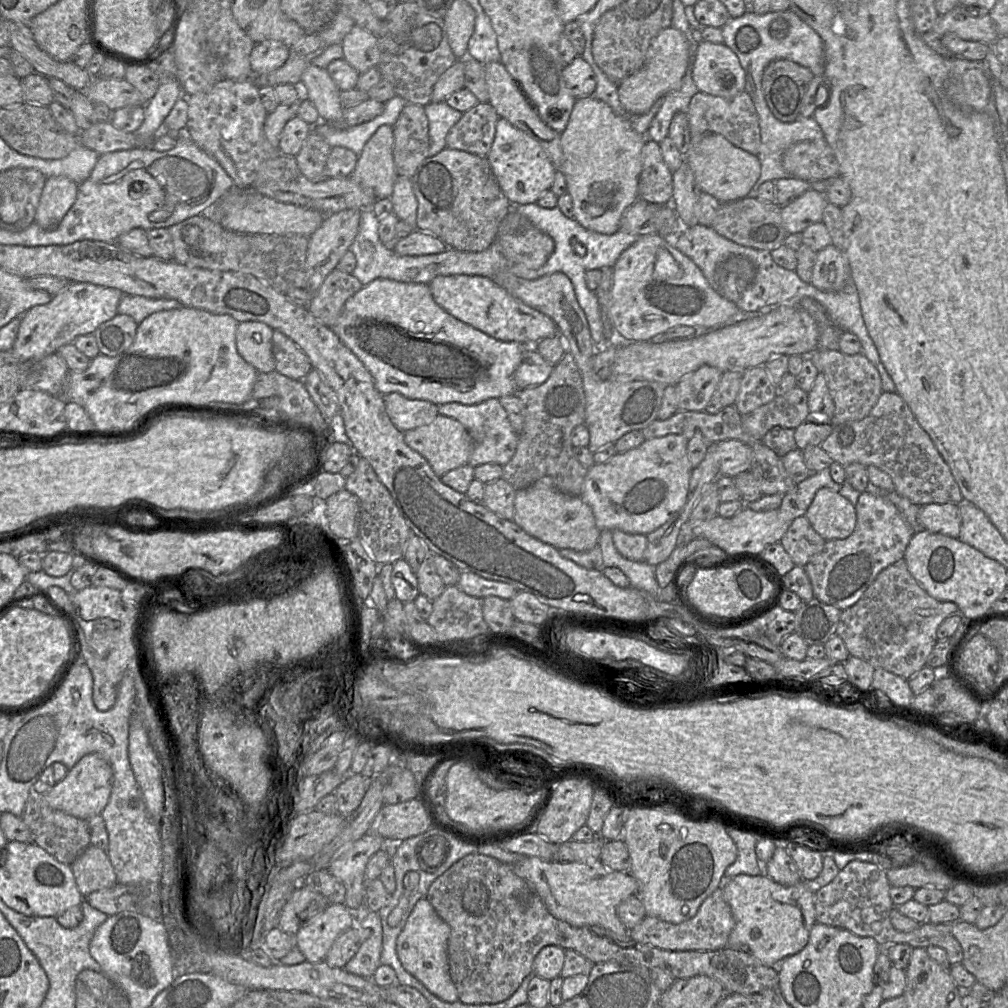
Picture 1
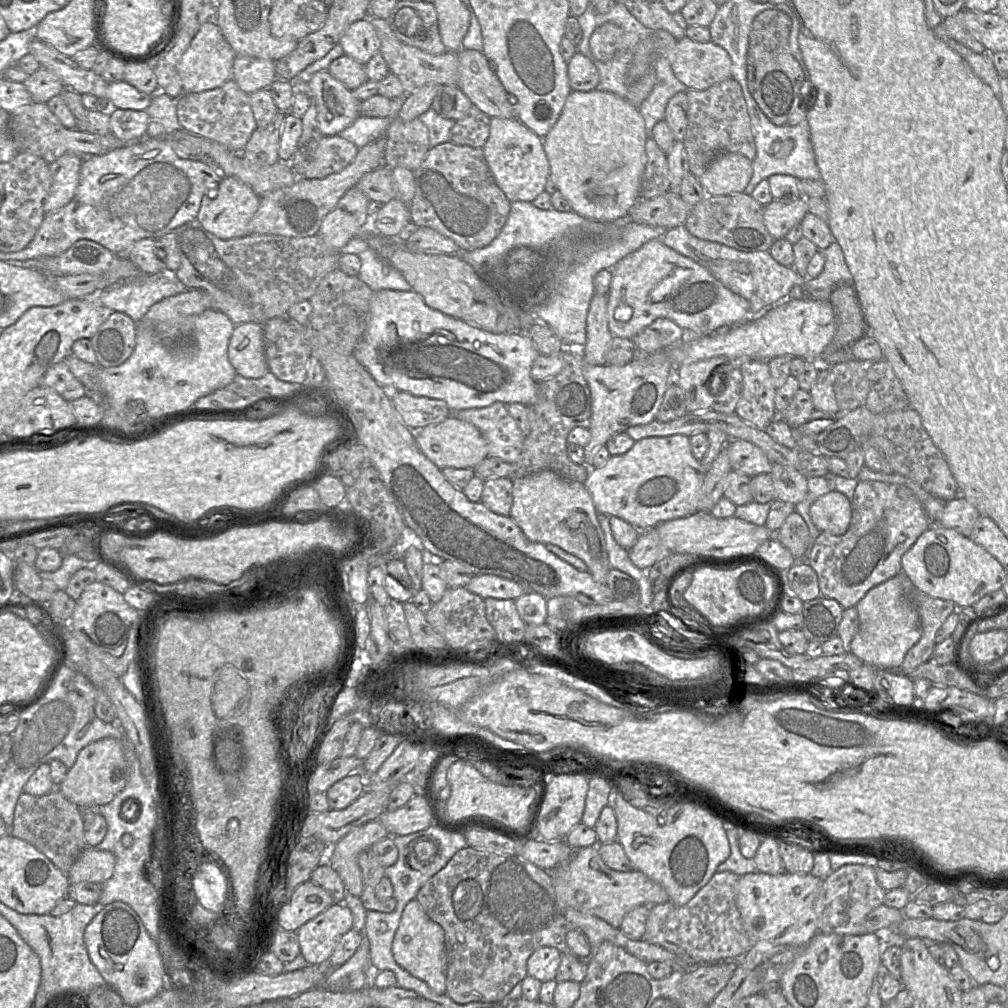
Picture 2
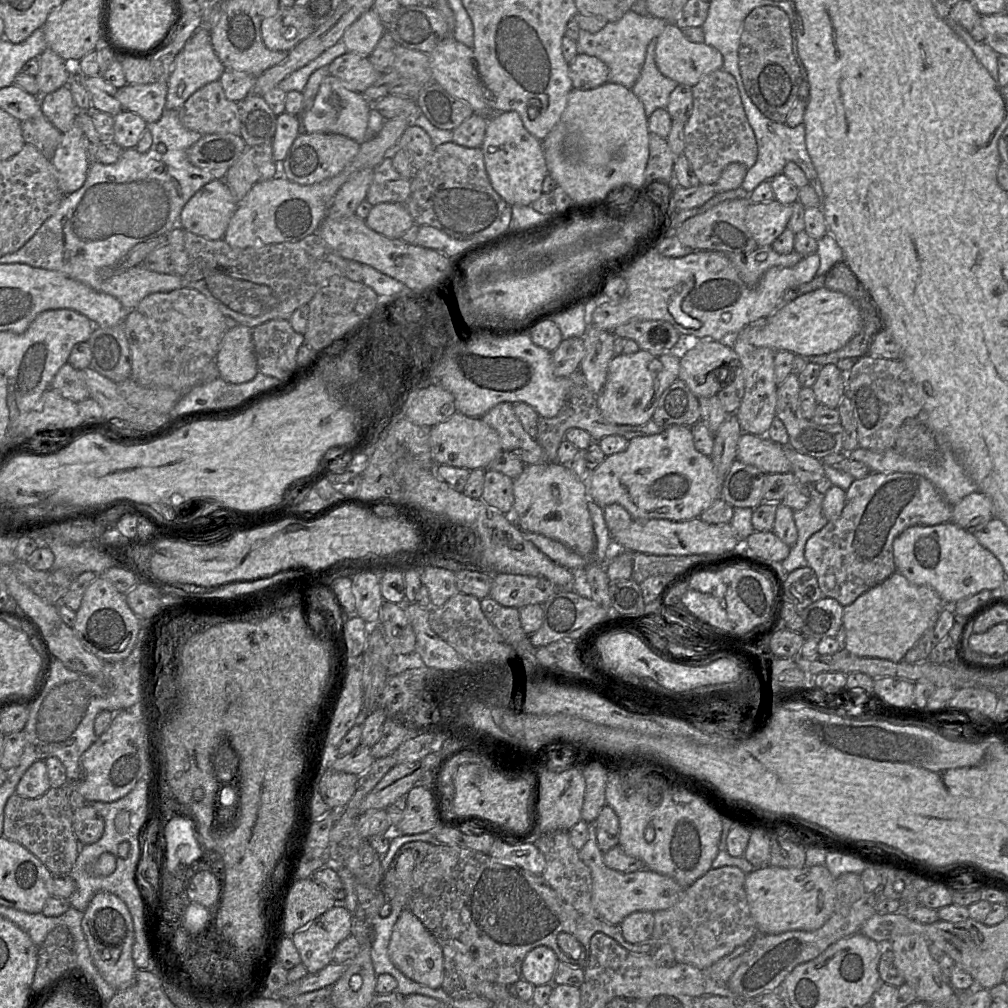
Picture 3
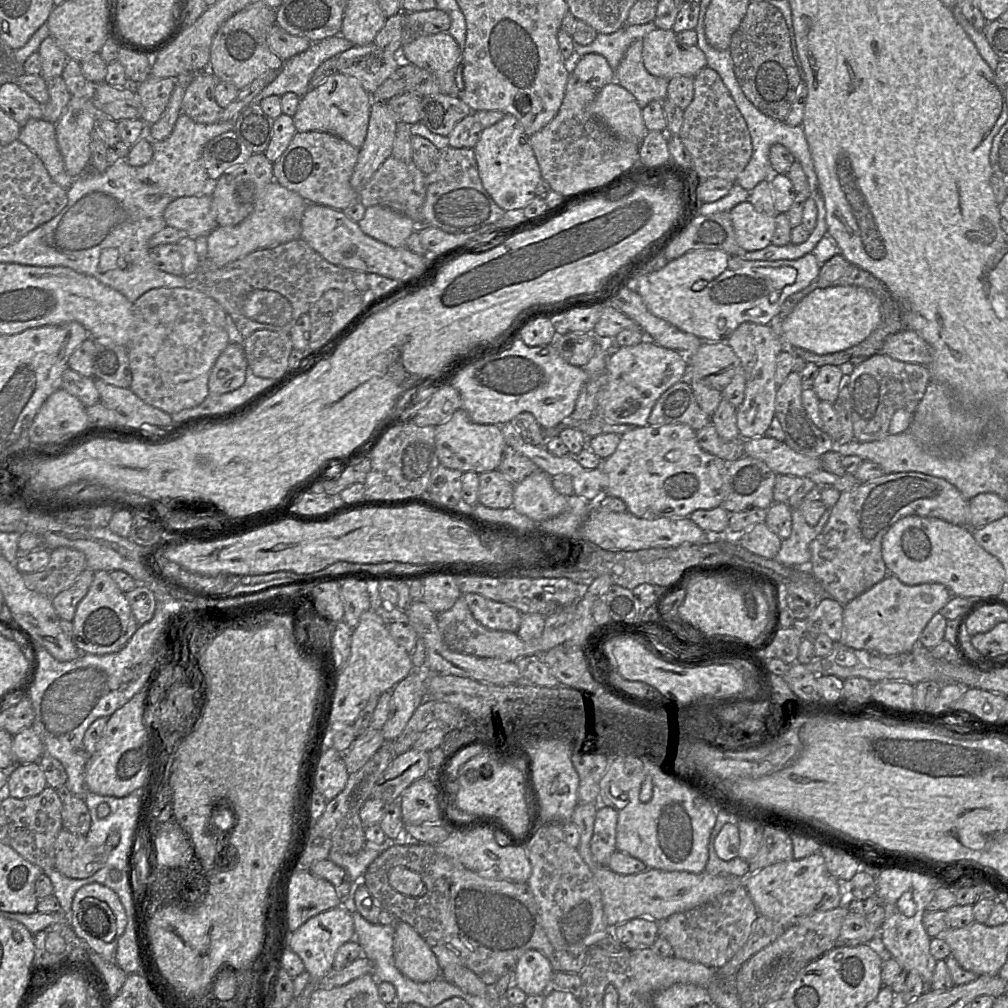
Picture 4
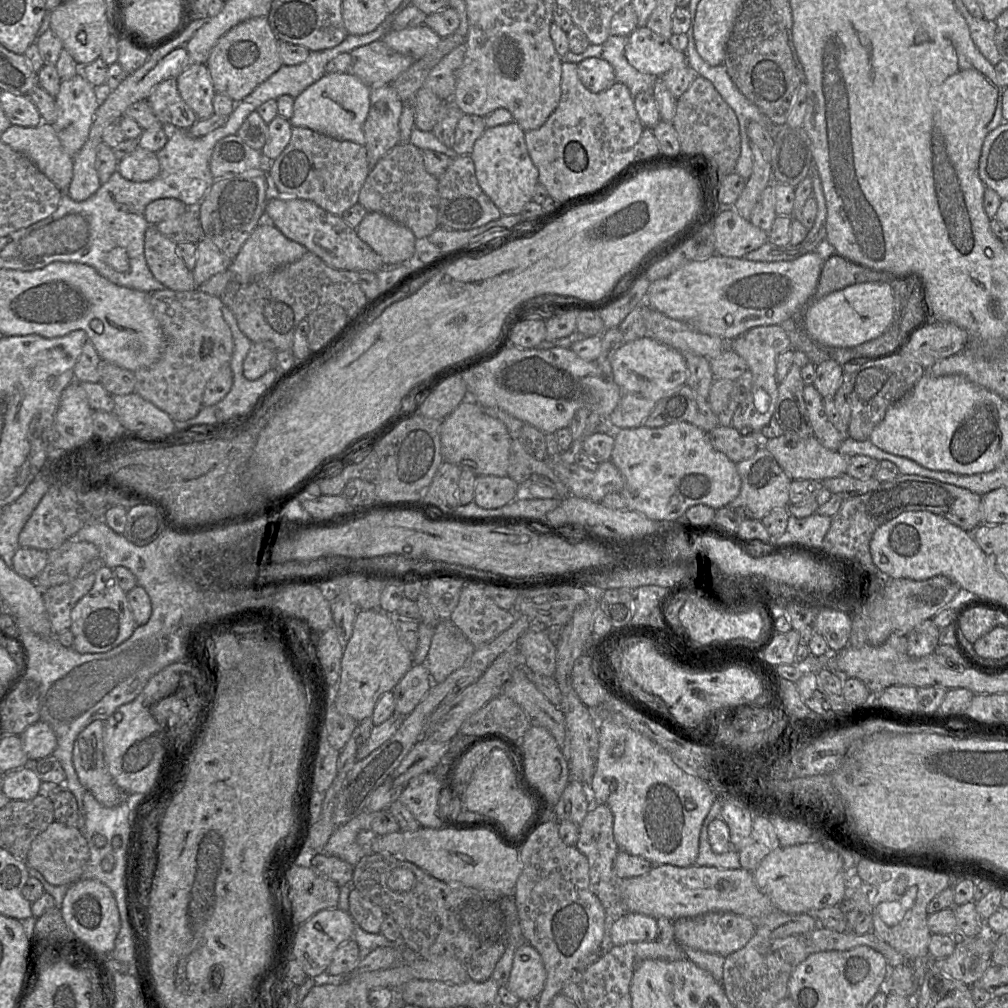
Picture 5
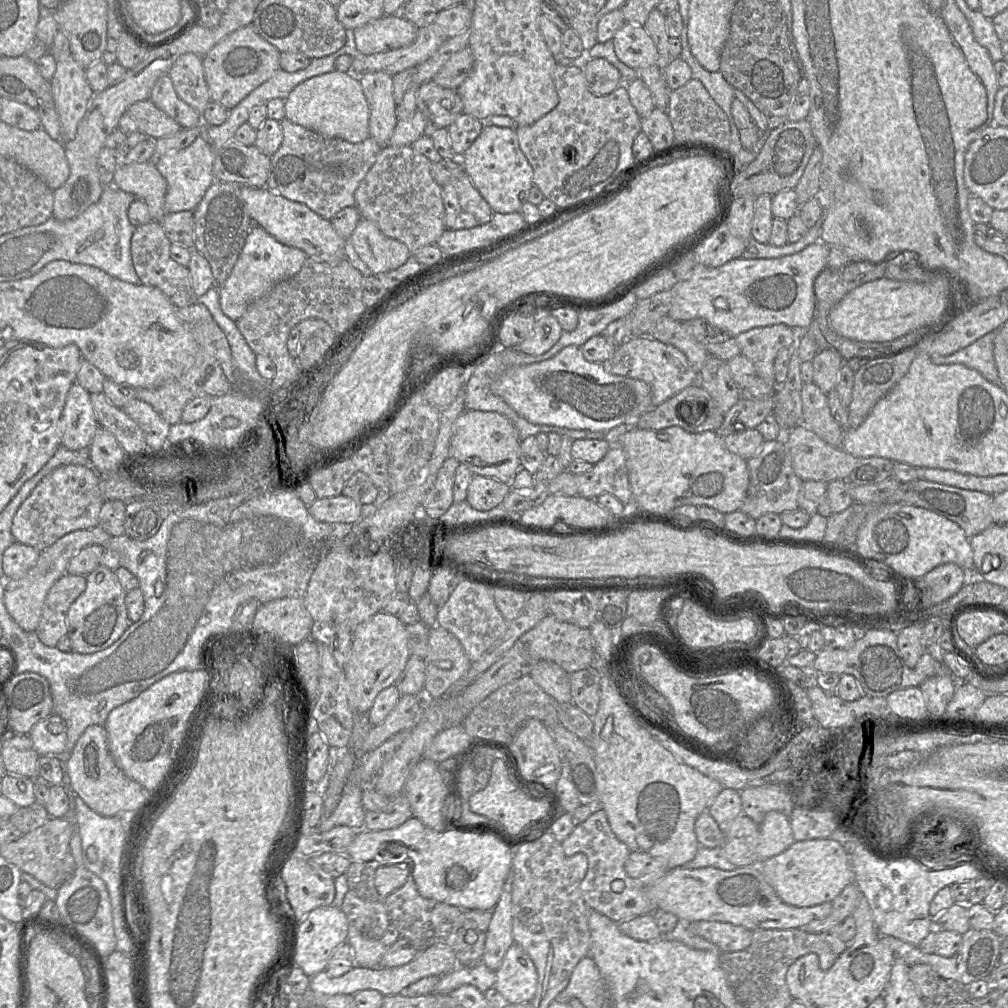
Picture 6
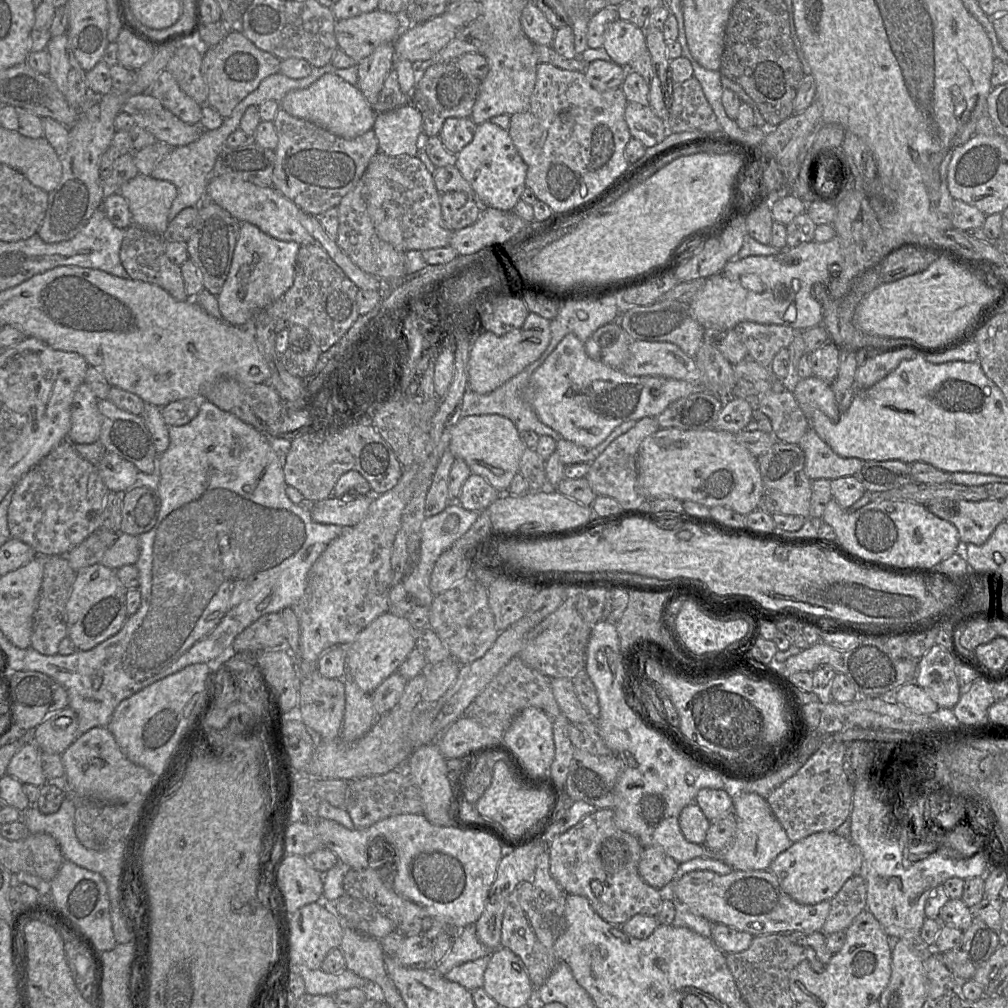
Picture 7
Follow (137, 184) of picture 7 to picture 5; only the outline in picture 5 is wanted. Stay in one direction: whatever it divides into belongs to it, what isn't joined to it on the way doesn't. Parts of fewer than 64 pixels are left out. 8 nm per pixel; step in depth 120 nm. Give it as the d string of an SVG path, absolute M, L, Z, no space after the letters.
M139 146L118 162L117 171L127 180L146 182L156 178L160 172L157 154Z

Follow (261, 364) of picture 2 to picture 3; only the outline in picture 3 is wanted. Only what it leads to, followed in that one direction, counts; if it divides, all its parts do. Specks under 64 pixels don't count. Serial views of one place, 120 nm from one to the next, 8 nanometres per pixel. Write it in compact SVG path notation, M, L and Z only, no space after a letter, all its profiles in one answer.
M237 324L224 334L215 357L218 376L226 382L251 381L258 372L253 349L252 329Z

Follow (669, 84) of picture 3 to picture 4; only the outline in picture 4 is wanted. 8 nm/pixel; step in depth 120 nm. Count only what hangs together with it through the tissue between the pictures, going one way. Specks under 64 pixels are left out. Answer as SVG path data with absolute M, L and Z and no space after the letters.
M642 39L635 40L626 50L615 69L615 81L629 91L640 108L653 100L664 101L669 79L651 75L642 61Z

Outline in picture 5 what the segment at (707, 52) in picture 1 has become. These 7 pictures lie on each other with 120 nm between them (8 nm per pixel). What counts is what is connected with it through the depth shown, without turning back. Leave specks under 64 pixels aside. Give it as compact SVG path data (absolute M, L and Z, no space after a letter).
M646 25L638 26L627 36L624 53L631 66L656 77L687 65L685 52L676 50L669 40L654 33Z

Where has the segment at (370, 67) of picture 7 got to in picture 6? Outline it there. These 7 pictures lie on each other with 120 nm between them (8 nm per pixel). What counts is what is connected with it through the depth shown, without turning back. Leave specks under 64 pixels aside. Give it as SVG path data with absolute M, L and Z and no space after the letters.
M384 72L360 75L369 106L369 133L379 145L386 146L397 124L397 105L393 98L392 76Z

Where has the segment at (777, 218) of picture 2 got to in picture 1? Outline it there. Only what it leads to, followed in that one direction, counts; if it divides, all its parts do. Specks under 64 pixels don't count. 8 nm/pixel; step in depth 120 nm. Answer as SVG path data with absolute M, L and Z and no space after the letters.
M809 188L790 203L781 206L781 217L787 233L803 232L811 224L821 222L828 203L825 193Z

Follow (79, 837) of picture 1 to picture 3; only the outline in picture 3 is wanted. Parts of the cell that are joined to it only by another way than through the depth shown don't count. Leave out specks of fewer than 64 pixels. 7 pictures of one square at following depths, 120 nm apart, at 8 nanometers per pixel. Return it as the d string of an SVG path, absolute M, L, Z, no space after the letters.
M50 787L38 798L25 798L14 793L4 807L2 836L27 848L52 875L69 874L80 851L72 821L73 809L64 787Z

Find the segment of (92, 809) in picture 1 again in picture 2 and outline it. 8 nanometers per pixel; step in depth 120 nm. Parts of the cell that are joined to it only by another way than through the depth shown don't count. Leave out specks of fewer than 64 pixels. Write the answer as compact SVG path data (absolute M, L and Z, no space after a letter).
M107 737L88 744L78 753L75 763L56 789L78 807L100 806L111 802L125 788L128 778L129 765L121 742Z

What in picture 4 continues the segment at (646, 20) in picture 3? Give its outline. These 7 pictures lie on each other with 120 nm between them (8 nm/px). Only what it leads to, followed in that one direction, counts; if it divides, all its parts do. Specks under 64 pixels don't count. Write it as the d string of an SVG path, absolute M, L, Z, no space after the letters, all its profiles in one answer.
M653 22L642 25L624 25L611 34L598 34L589 45L574 47L574 57L580 58L585 54L596 53L606 58L610 67L615 70L622 60L628 47L637 39L643 39L648 33L657 29Z

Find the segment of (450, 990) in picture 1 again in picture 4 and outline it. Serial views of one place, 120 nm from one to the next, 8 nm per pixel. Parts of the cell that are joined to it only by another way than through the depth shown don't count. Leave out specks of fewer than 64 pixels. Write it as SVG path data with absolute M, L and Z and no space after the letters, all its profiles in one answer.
M397 921L393 942L396 968L414 982L431 982L441 975L435 954L409 924Z

